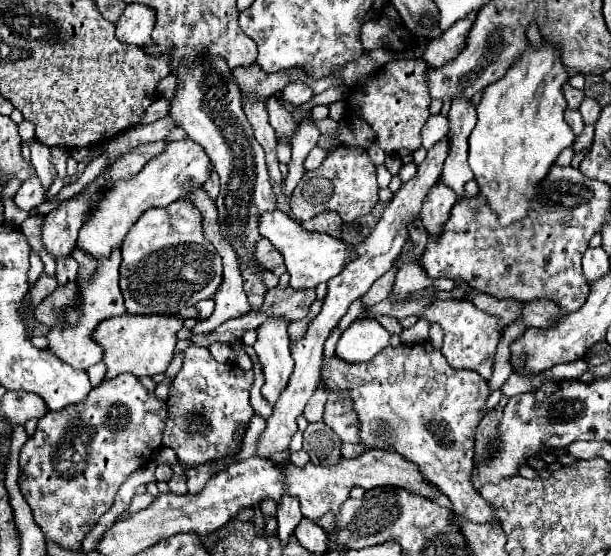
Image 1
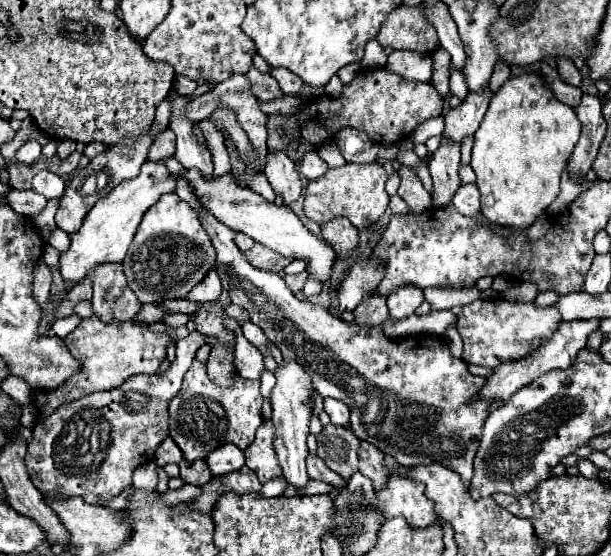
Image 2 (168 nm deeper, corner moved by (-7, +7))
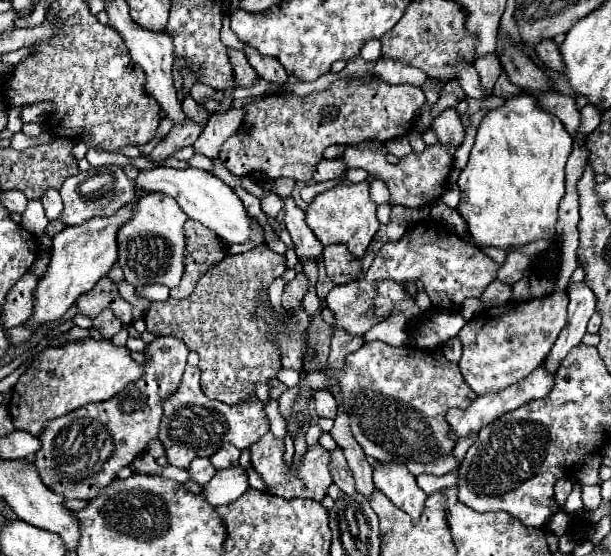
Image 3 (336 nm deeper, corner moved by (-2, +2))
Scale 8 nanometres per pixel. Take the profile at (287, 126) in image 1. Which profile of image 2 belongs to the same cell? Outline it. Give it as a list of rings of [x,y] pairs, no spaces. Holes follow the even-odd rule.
[[[252,67],[248,71],[248,79],[252,83],[252,93],[260,101],[274,101],[274,99],[282,99],[284,97],[280,85],[276,85],[276,79],[272,75],[260,73],[256,67]]]

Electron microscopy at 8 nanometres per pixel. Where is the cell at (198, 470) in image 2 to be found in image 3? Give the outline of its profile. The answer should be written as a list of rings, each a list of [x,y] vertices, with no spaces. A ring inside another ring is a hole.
[[[195,458],[189,466],[189,474],[191,474],[191,480],[197,482],[197,484],[207,484],[213,474],[215,474],[215,466],[211,466],[211,460],[209,458]]]

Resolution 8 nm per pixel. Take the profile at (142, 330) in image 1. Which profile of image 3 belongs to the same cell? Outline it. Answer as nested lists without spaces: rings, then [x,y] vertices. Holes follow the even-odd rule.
[[[87,338],[59,348],[45,348],[33,358],[33,362],[17,380],[7,408],[17,430],[39,436],[43,432],[43,424],[49,420],[69,414],[83,404],[109,400],[129,382],[135,382],[141,376],[143,366],[131,360],[125,346],[119,348],[111,340]]]

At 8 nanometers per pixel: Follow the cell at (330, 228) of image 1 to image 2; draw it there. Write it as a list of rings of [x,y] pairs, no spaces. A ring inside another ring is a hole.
[[[334,217],[322,225],[322,237],[328,241],[338,257],[346,257],[358,247],[358,231],[346,217]]]

